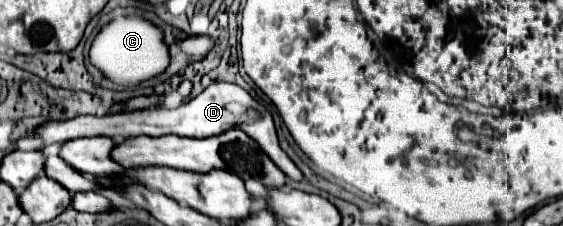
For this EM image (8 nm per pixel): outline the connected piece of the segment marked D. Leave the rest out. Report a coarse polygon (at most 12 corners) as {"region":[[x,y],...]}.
{"region":[[216,82],[174,110],[46,122],[42,146],[88,136],[208,138],[238,128],[290,178],[270,112]]}

